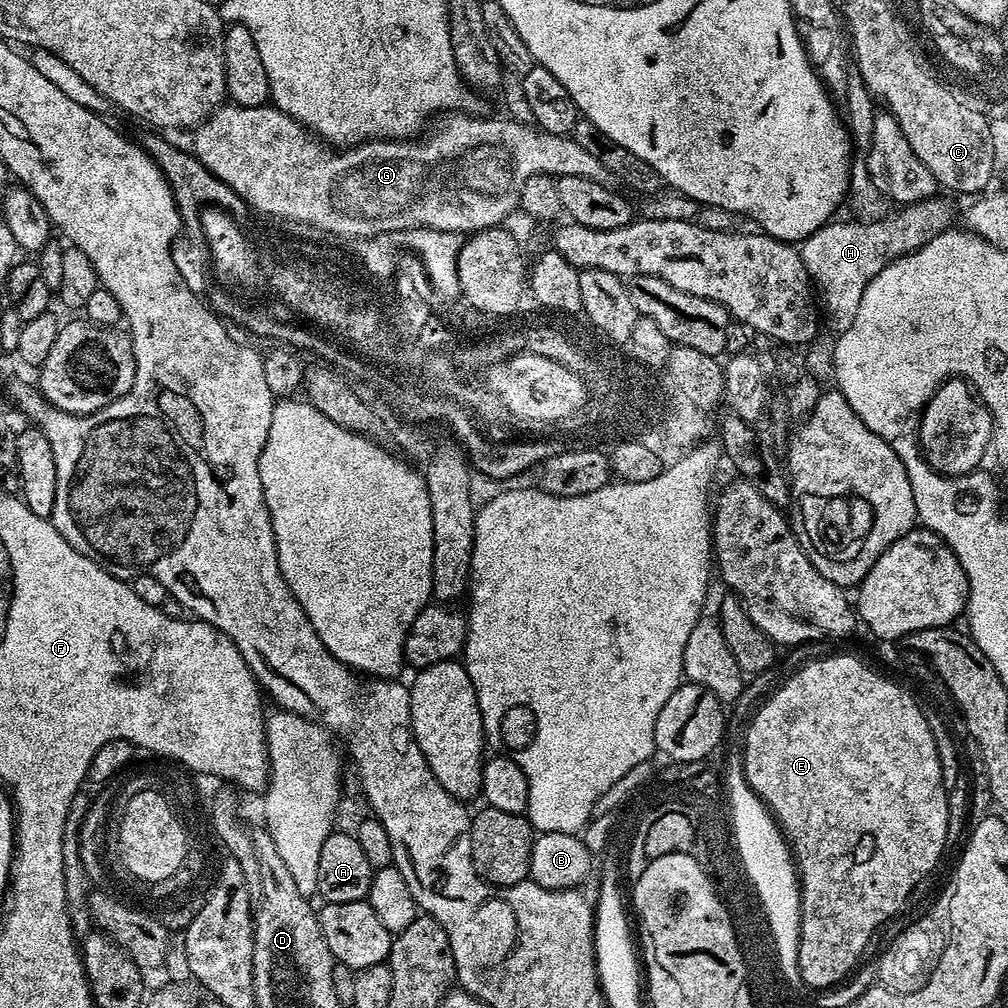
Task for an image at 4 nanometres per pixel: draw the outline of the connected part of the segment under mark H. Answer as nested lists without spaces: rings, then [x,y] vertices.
[[[937,194],[922,202],[903,205],[896,210],[896,214],[890,216],[886,214],[868,221],[856,220],[860,222],[834,220],[801,243],[801,260],[817,290],[823,317],[826,316],[833,333],[844,332],[852,325],[858,314],[862,294],[873,277],[897,257],[913,251],[915,243],[908,242],[908,239],[930,238],[953,227],[952,222],[956,216],[953,200],[955,199],[951,195]]]

